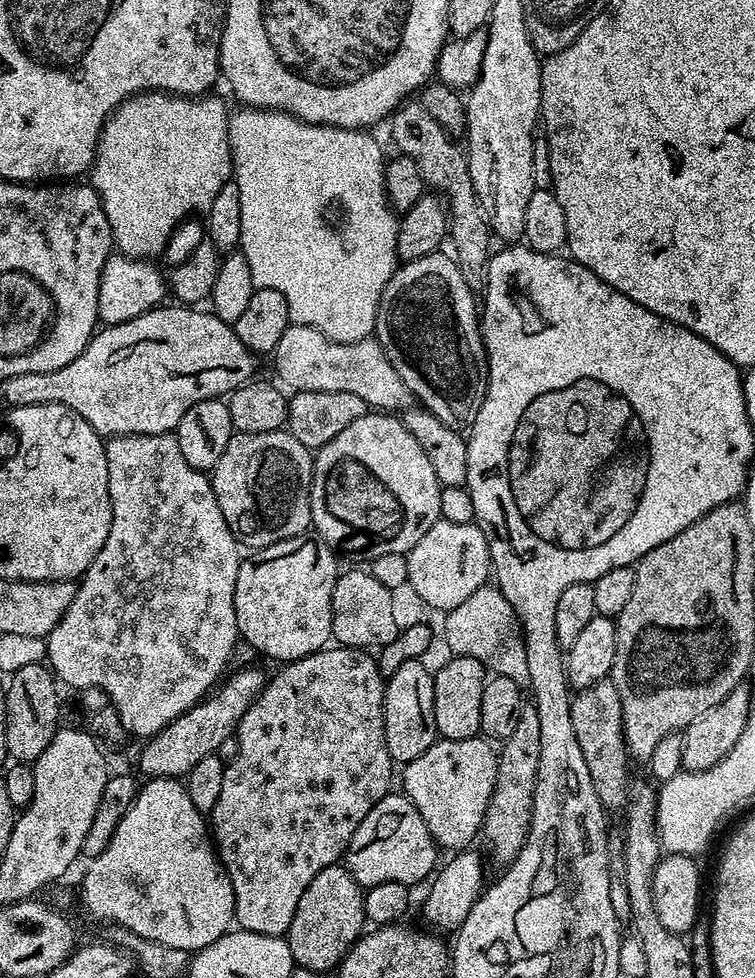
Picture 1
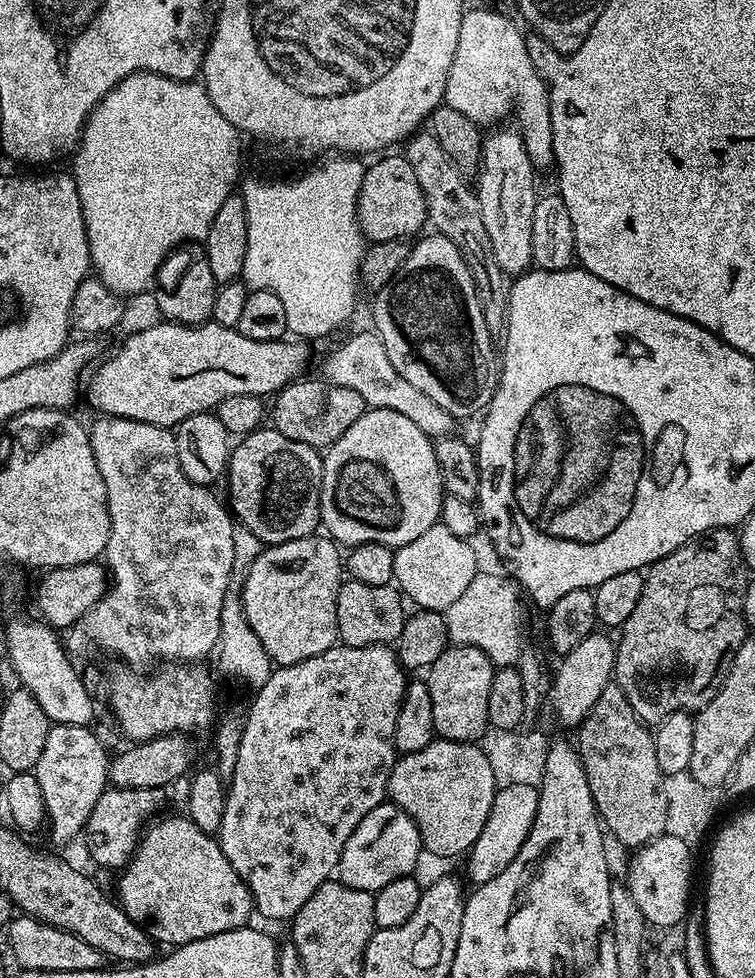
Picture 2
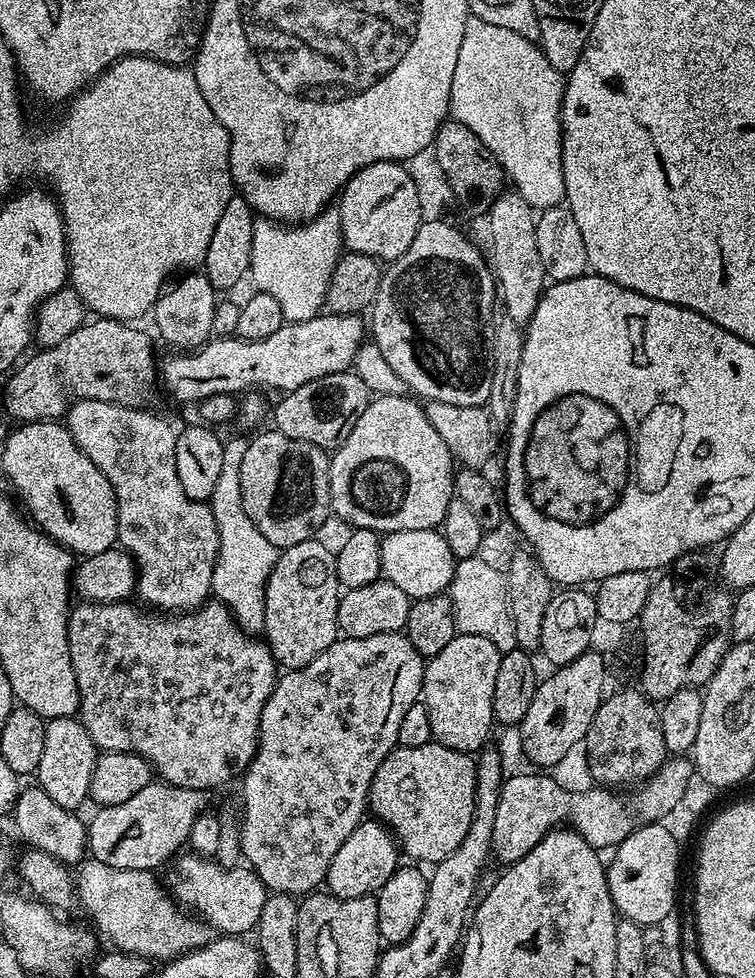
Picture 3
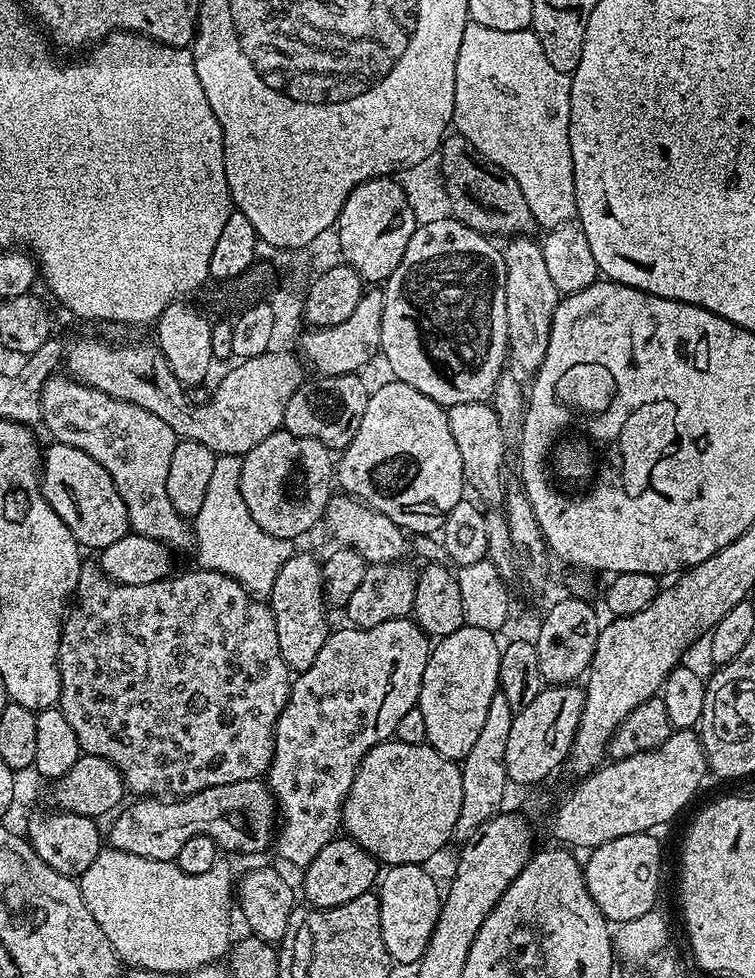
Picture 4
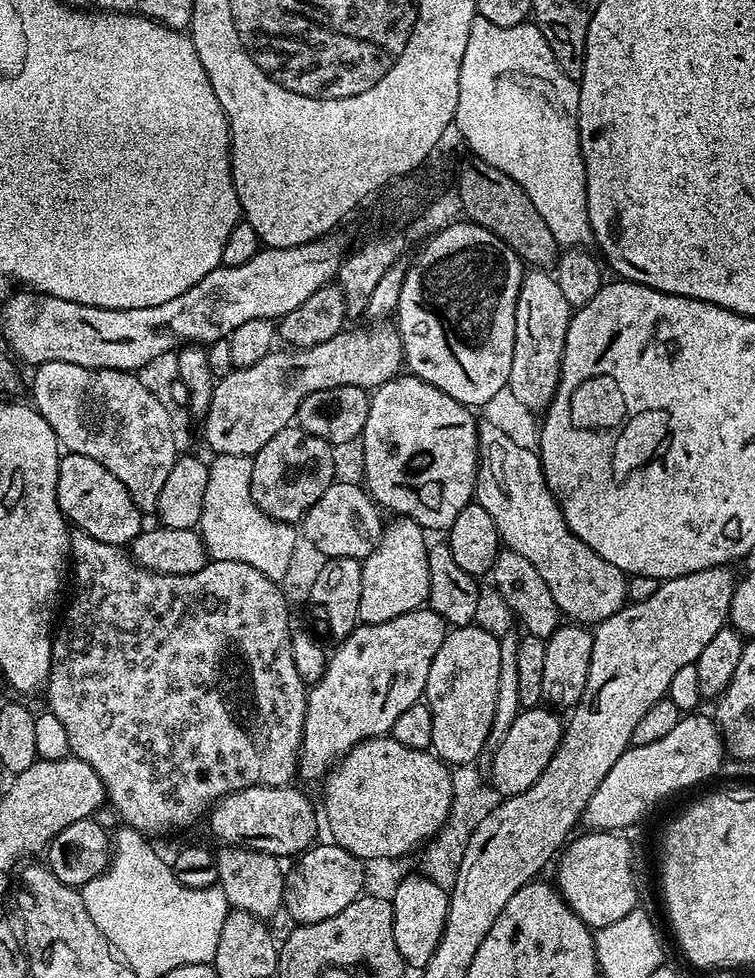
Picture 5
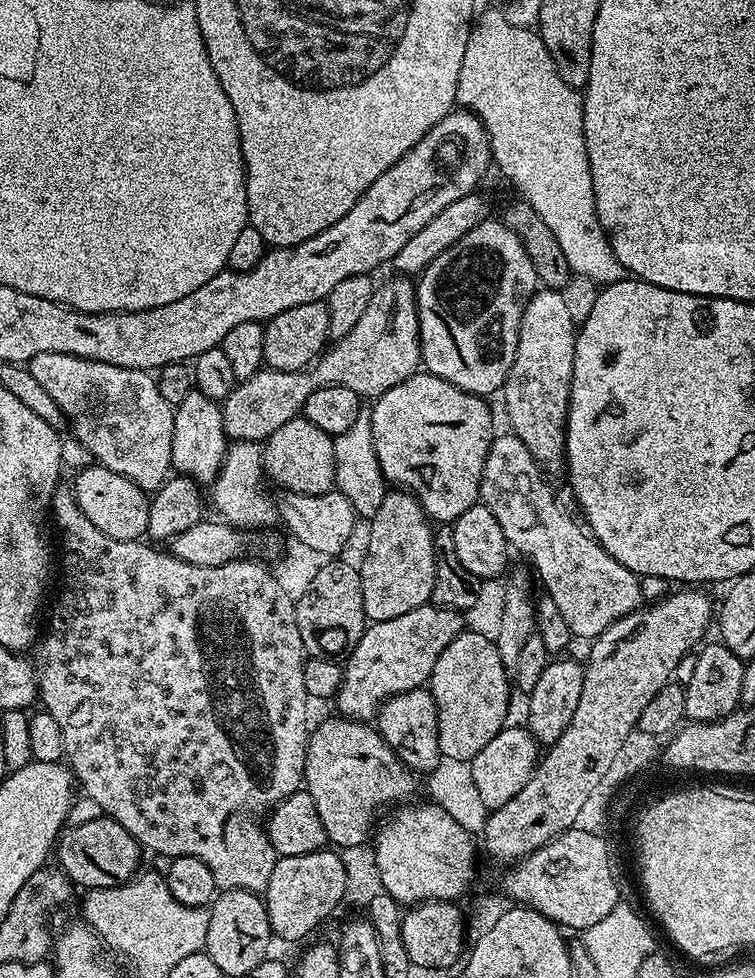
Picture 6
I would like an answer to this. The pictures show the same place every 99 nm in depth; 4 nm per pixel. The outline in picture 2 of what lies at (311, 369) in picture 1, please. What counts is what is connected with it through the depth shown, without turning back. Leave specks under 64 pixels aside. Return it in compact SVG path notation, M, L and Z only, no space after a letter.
M375 331L360 332L357 336L349 338L345 344L340 344L324 360L323 379L330 384L346 386L346 390L354 390L362 394L365 405L368 408L385 408L386 410L398 410L398 414L410 418L418 430L422 430L427 436L439 438L453 435L457 417L452 416L434 398L422 394L418 386L406 382L398 370L394 370L394 362L386 354L386 346L382 346L382 338Z

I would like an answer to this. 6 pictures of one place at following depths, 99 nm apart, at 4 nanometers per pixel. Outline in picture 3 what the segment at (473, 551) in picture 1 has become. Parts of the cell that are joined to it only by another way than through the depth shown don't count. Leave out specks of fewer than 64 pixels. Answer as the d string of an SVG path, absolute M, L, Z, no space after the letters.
M434 528L398 530L380 537L380 570L383 579L394 582L394 586L398 586L398 590L402 590L402 594L406 594L411 601L447 593L456 563L450 546L446 546L443 531Z

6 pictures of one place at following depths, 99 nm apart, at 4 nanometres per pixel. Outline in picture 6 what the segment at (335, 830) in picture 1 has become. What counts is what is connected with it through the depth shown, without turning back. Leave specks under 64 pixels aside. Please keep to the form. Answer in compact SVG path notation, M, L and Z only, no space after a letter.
M431 602L398 618L369 623L360 641L347 653L348 664L343 665L344 677L334 697L334 704L340 707L337 708L339 715L368 722L391 696L425 687L431 681L438 654L442 654L465 628L465 617L457 609L440 608Z

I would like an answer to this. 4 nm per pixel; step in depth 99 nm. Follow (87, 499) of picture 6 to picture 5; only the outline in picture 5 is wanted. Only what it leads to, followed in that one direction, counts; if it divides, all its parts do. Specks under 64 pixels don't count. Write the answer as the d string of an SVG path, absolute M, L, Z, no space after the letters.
M68 452L61 455L58 466L58 506L69 525L90 534L90 538L98 538L98 542L128 546L142 530L141 510L134 504L134 498L130 498L126 486L122 486L122 482L118 482L118 478L114 478L114 474L110 474L102 462L86 458L86 454Z

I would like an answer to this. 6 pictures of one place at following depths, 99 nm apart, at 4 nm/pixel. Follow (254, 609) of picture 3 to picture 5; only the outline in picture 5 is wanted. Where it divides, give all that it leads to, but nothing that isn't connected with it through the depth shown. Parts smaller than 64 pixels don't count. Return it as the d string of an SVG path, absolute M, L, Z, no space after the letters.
M213 455L208 464L206 495L202 501L202 518L198 531L212 560L246 562L262 570L271 580L283 581L293 557L297 529L286 522L270 518L254 502L250 488L251 456Z

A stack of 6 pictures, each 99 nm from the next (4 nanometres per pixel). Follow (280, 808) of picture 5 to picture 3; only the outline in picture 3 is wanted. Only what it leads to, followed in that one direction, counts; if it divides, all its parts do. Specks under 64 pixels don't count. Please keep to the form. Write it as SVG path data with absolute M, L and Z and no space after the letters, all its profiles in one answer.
M153 782L118 806L97 807L92 821L86 824L87 855L120 871L152 872L159 864L167 865L187 845L194 818L209 807L204 796L203 788L175 788L173 784Z

